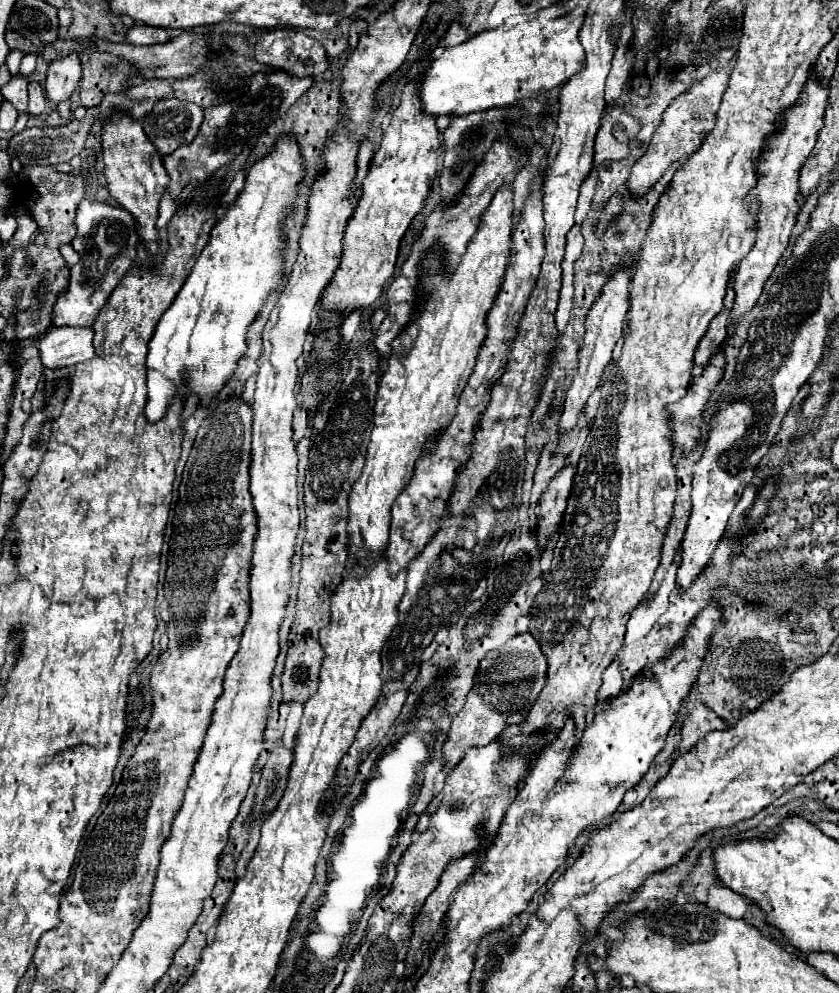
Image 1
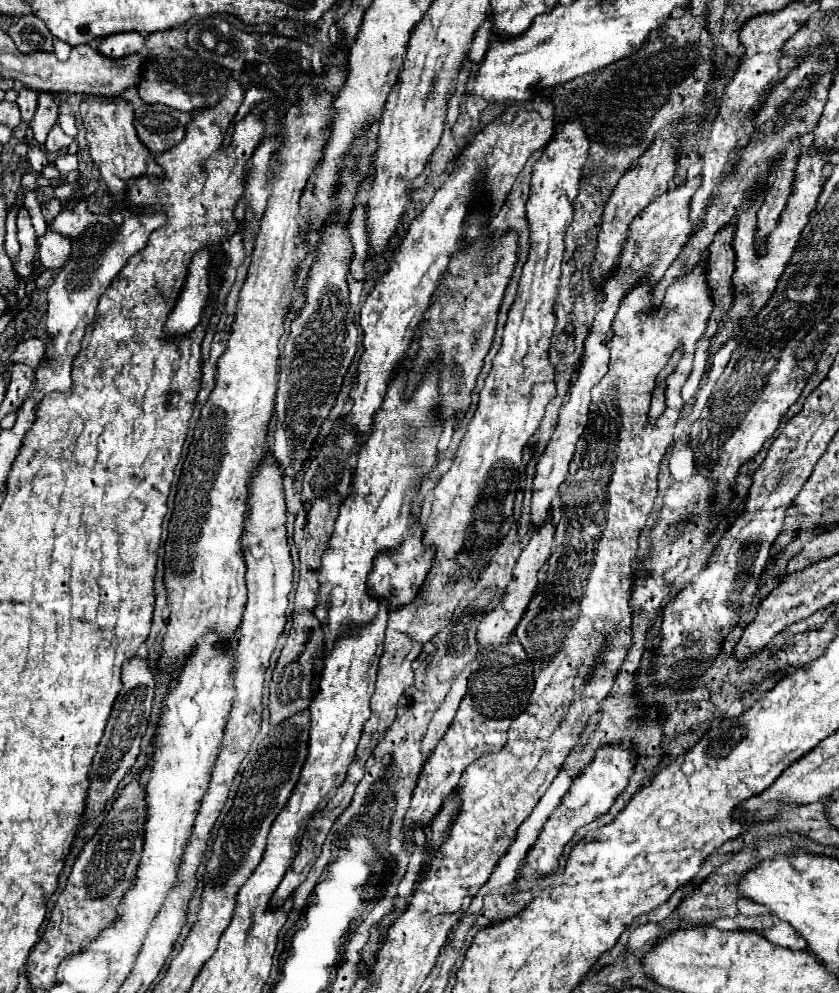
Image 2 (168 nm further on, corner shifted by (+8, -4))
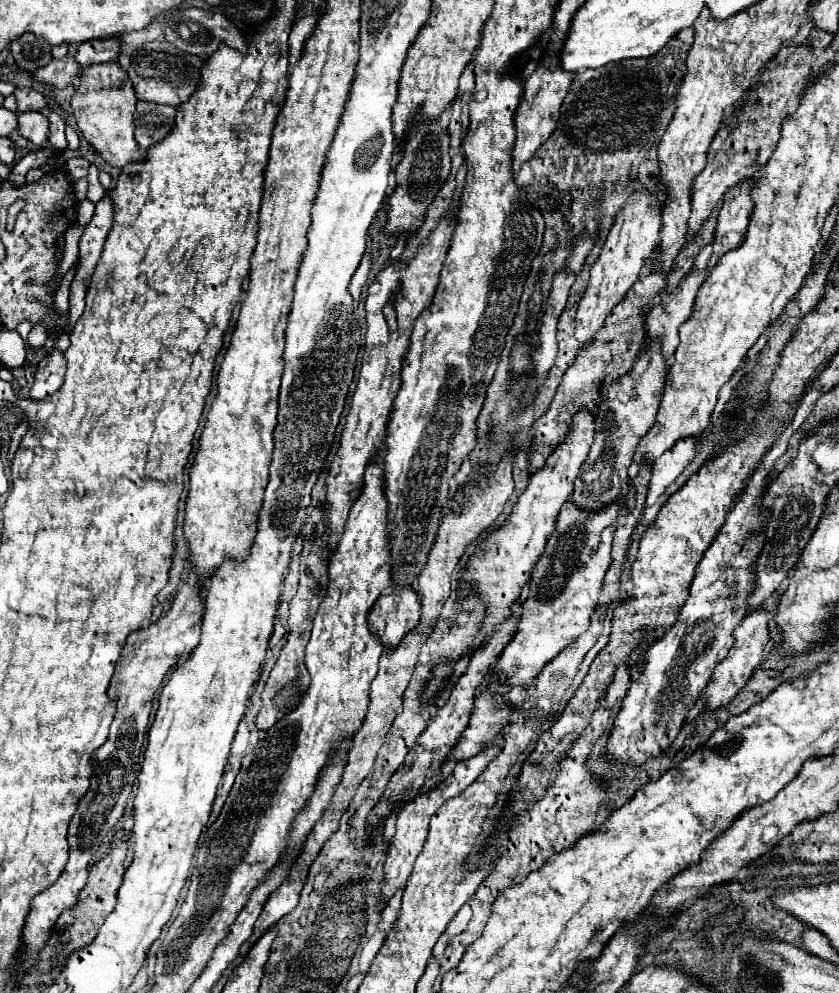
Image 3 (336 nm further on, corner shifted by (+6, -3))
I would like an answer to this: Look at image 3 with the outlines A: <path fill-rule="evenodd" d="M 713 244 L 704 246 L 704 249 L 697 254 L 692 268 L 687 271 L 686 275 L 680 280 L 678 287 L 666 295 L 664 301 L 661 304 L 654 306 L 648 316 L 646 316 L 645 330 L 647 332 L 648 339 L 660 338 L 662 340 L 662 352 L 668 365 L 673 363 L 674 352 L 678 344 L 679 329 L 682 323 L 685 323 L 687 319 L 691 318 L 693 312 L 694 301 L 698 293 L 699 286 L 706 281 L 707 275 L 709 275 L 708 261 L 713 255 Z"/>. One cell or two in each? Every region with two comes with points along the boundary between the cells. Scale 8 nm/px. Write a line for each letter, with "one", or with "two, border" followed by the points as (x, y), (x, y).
A: one

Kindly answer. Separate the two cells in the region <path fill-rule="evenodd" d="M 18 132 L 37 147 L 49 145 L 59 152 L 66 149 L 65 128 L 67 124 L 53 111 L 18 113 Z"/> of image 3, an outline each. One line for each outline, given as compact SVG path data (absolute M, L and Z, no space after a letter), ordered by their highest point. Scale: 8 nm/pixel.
M31 111L18 113L18 132L37 147L47 145L50 137L50 122L46 112Z
M53 111L46 112L48 121L50 122L50 137L48 137L47 145L57 148L59 152L66 149L67 141L65 136L65 128L67 124L59 114Z

